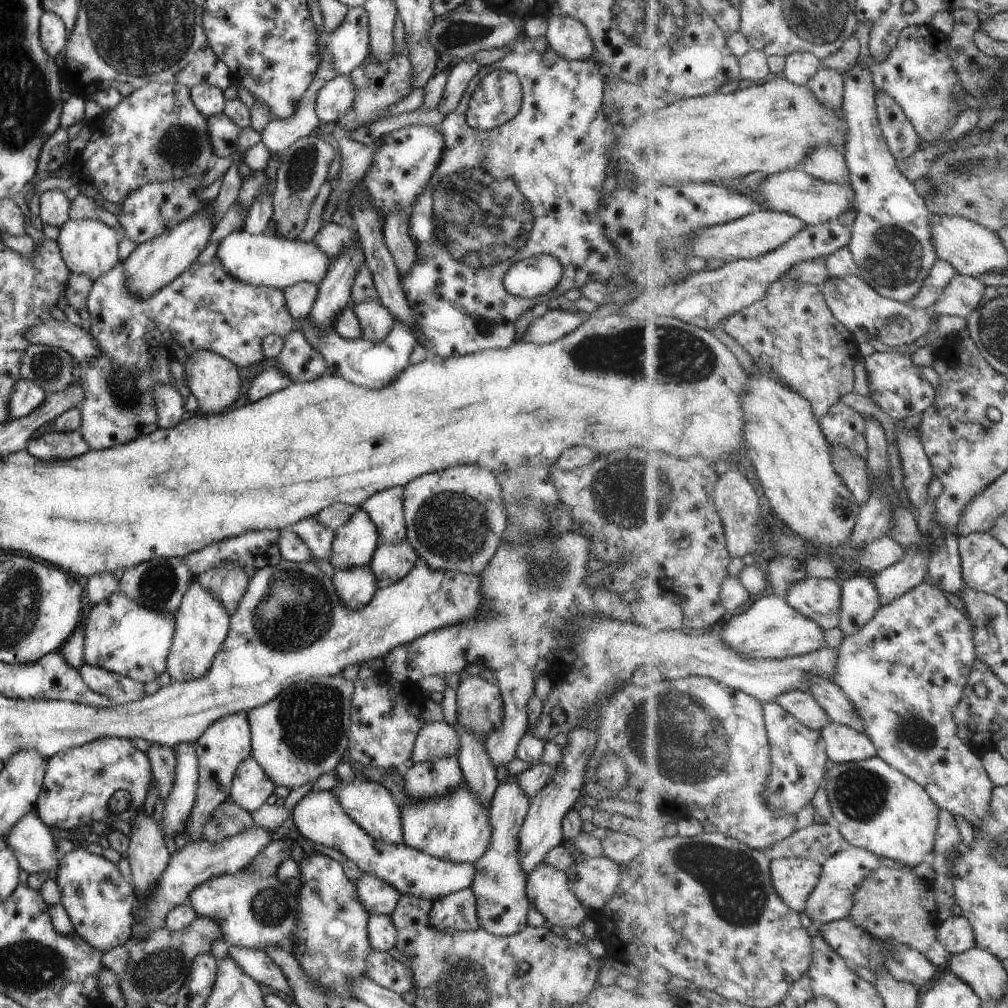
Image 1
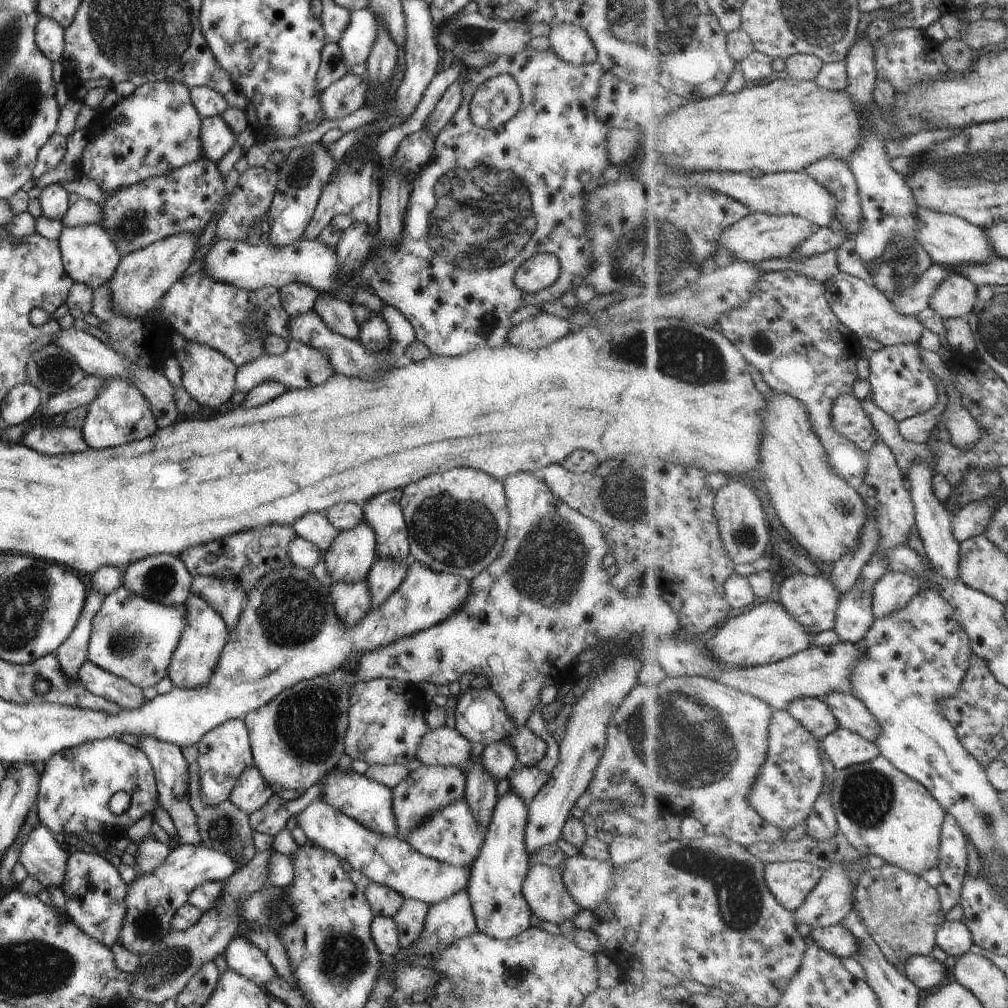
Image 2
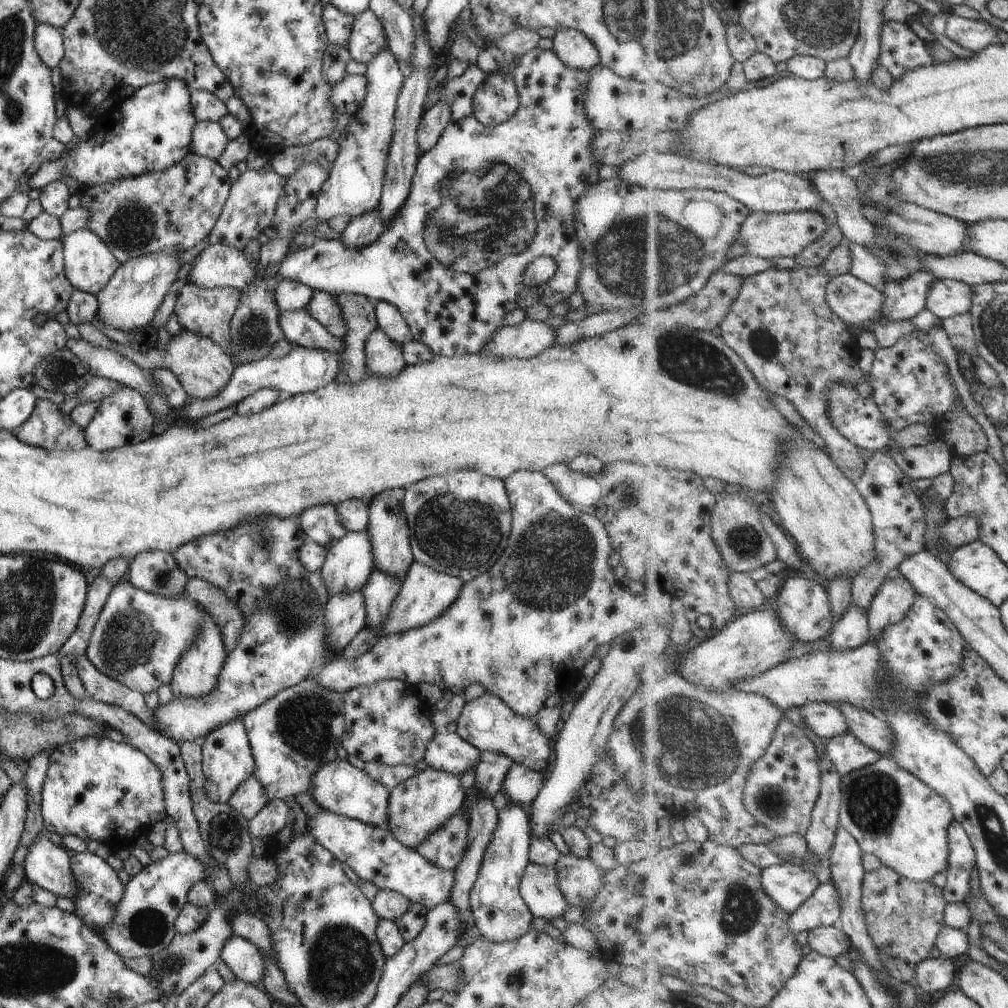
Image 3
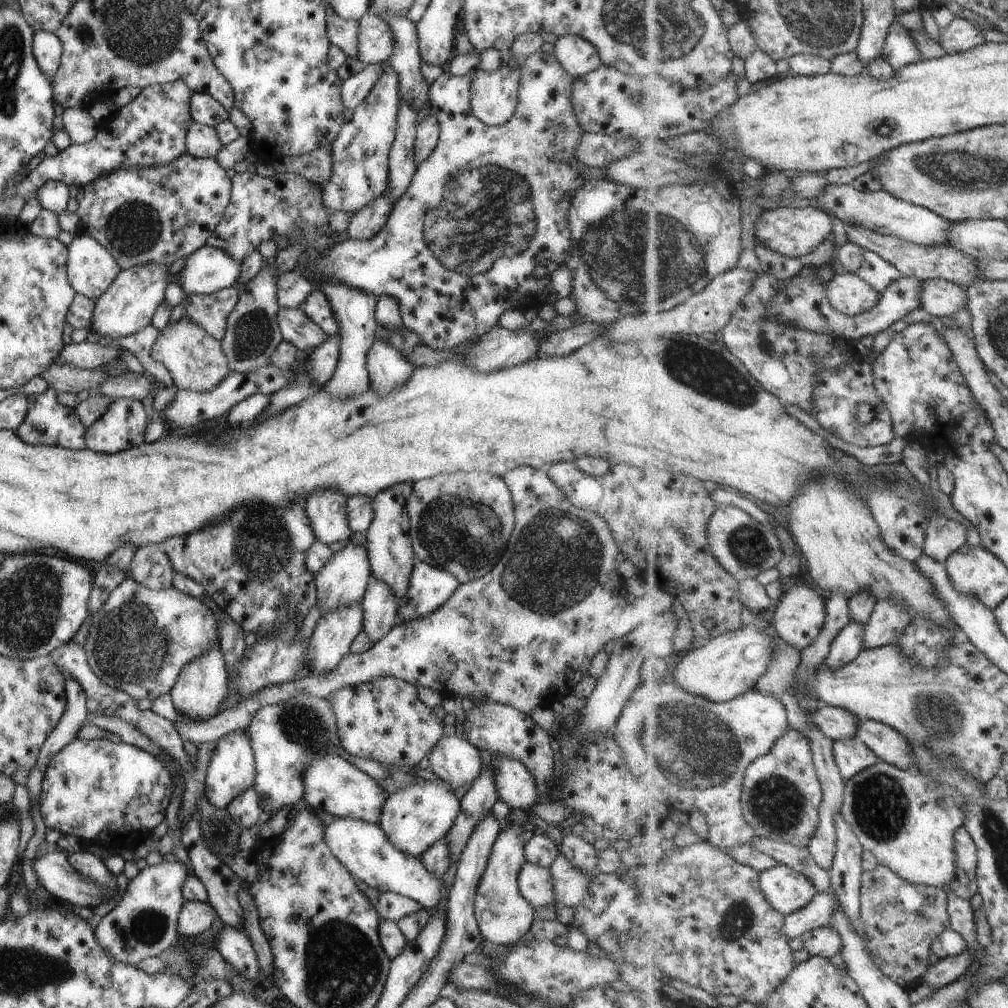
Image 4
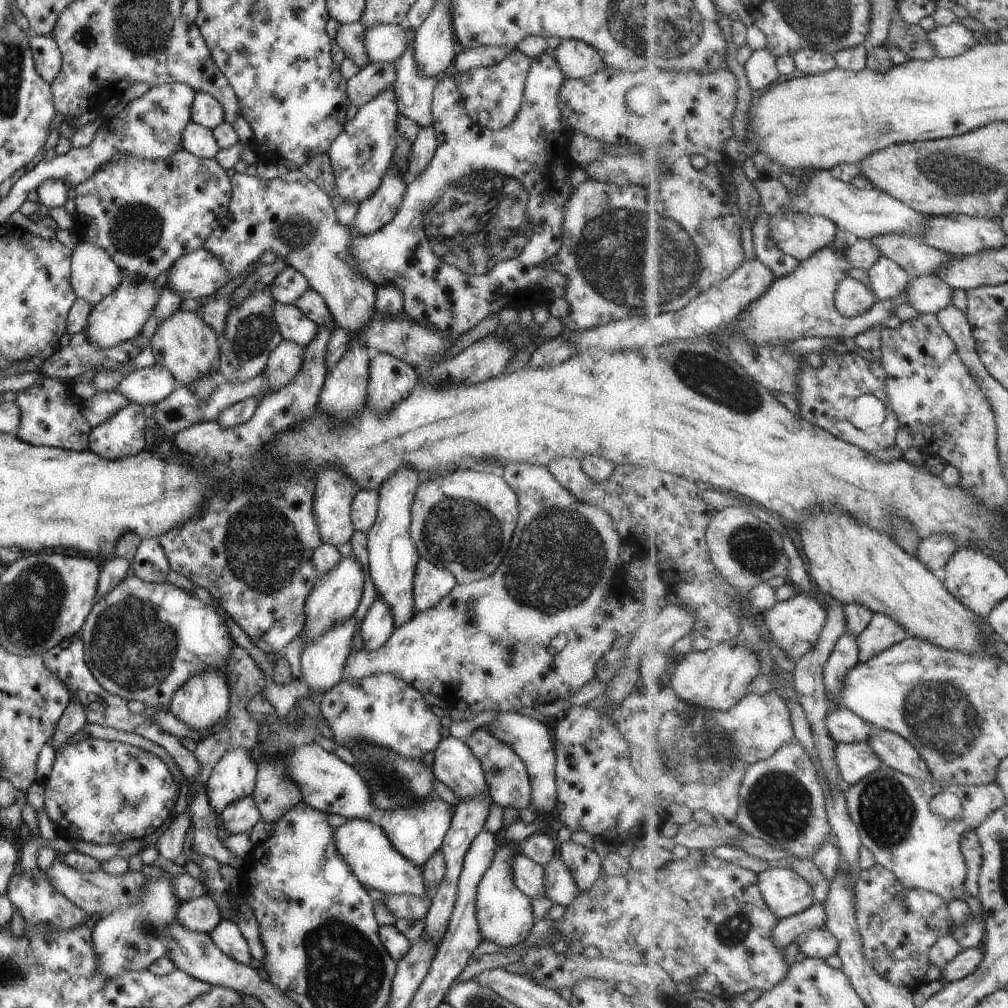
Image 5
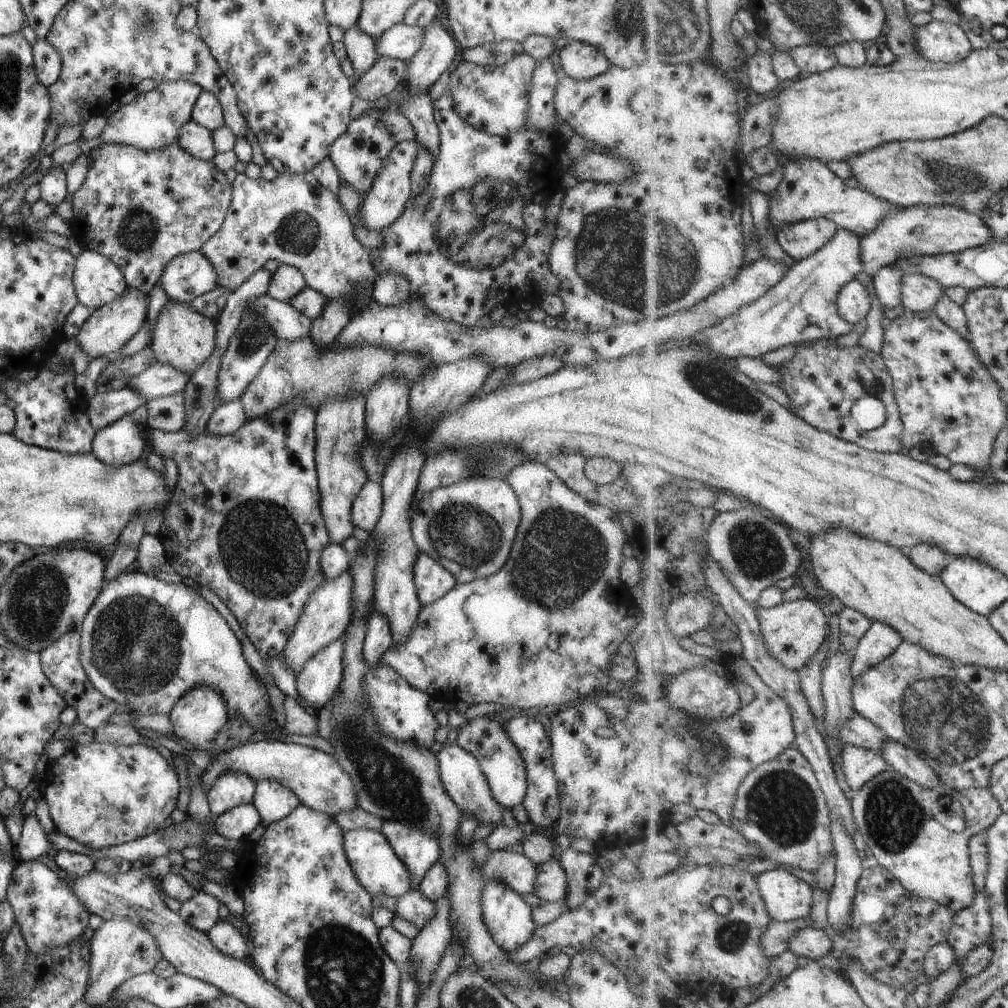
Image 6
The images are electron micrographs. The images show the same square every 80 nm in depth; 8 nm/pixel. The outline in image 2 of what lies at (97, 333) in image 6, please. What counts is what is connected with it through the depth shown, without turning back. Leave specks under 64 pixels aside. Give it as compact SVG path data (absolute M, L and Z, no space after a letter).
M175 233L151 245L121 256L116 269L108 280L108 291L112 299L112 309L129 319L141 318L152 311L169 287L182 277L197 251L196 236Z

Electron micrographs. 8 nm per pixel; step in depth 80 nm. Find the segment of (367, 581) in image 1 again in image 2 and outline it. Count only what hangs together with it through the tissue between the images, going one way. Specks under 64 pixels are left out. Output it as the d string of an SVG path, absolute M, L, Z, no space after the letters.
M365 579L333 582L329 589L334 613L343 626L355 626L370 610L370 594Z

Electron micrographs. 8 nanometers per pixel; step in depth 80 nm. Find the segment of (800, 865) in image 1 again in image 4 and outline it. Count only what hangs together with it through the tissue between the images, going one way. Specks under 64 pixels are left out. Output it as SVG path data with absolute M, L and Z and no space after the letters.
M781 864L760 873L760 885L773 908L784 917L804 909L818 895L804 874Z

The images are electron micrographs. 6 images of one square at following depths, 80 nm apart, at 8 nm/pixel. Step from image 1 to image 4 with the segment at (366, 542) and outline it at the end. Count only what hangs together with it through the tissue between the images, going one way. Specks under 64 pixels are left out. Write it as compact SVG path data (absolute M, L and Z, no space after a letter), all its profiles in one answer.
M348 539L346 544L331 554L331 558L328 560L329 562L314 576L316 605L320 609L320 616L335 608L349 606L353 602L361 603L361 598L372 578L369 558L367 558L367 550L363 541L355 543Z

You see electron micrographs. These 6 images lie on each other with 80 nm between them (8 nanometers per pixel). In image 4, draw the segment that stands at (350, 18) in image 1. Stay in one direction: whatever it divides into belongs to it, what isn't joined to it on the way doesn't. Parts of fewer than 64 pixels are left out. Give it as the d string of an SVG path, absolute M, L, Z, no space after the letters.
M366 12L357 22L356 59L365 65L388 61L393 48L393 35L384 20Z

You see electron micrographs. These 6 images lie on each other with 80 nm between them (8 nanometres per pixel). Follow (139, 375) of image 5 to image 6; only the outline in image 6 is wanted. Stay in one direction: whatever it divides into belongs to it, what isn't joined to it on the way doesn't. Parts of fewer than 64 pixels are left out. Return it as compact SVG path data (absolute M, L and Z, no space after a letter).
M153 362L143 372L135 374L126 385L146 398L164 397L182 392L190 374L171 368L169 364Z

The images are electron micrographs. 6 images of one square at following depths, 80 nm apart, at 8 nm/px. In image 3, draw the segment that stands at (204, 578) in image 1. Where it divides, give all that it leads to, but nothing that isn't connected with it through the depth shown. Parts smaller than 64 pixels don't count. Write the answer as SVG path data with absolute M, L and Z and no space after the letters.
M197 577L187 580L183 594L209 613L213 622L216 622L226 652L235 648L244 623L236 605L216 587Z

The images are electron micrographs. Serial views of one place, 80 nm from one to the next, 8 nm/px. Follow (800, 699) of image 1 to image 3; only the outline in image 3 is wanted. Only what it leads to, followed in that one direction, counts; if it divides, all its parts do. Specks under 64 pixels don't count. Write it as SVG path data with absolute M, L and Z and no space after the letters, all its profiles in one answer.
M808 703L799 711L808 728L825 740L850 732L843 711L831 703Z

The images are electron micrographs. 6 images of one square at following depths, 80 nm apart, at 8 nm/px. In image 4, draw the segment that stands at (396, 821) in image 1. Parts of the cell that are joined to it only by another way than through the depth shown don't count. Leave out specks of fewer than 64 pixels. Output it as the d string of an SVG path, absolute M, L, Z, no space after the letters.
M336 755L313 756L301 774L304 796L302 802L315 811L329 813L334 817L361 819L377 823L385 796L381 787L369 776L354 768Z

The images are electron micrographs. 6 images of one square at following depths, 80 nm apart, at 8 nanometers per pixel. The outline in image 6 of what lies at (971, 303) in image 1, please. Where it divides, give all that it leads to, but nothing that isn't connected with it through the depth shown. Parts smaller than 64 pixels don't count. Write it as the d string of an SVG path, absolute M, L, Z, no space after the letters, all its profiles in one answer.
M922 274L905 275L901 286L901 306L914 313L935 310L936 304L945 295L945 288L941 286L940 282Z

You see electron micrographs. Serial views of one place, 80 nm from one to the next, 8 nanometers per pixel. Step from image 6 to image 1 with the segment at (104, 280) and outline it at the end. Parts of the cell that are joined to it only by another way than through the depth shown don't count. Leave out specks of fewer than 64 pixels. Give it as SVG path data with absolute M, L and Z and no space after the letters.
M67 219L58 230L56 238L61 258L69 272L85 275L94 281L112 269L117 262L118 238L115 230L93 219Z

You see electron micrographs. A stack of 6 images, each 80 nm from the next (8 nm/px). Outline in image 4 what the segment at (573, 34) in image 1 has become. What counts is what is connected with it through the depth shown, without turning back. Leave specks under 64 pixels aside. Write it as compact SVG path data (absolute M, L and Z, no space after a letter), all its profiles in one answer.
M575 35L556 37L553 53L561 68L572 77L582 77L602 64L597 49Z

